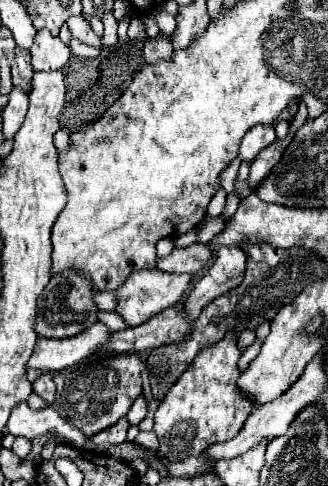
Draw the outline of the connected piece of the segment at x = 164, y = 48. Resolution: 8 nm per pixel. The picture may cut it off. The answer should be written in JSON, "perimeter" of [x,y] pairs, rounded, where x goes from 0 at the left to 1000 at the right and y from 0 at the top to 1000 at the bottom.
{"perimeter":[[[488,72],[482,80],[451,80],[439,88],[439,121],[451,134],[482,130],[482,126],[518,126],[524,121],[524,93],[506,72]]]}

